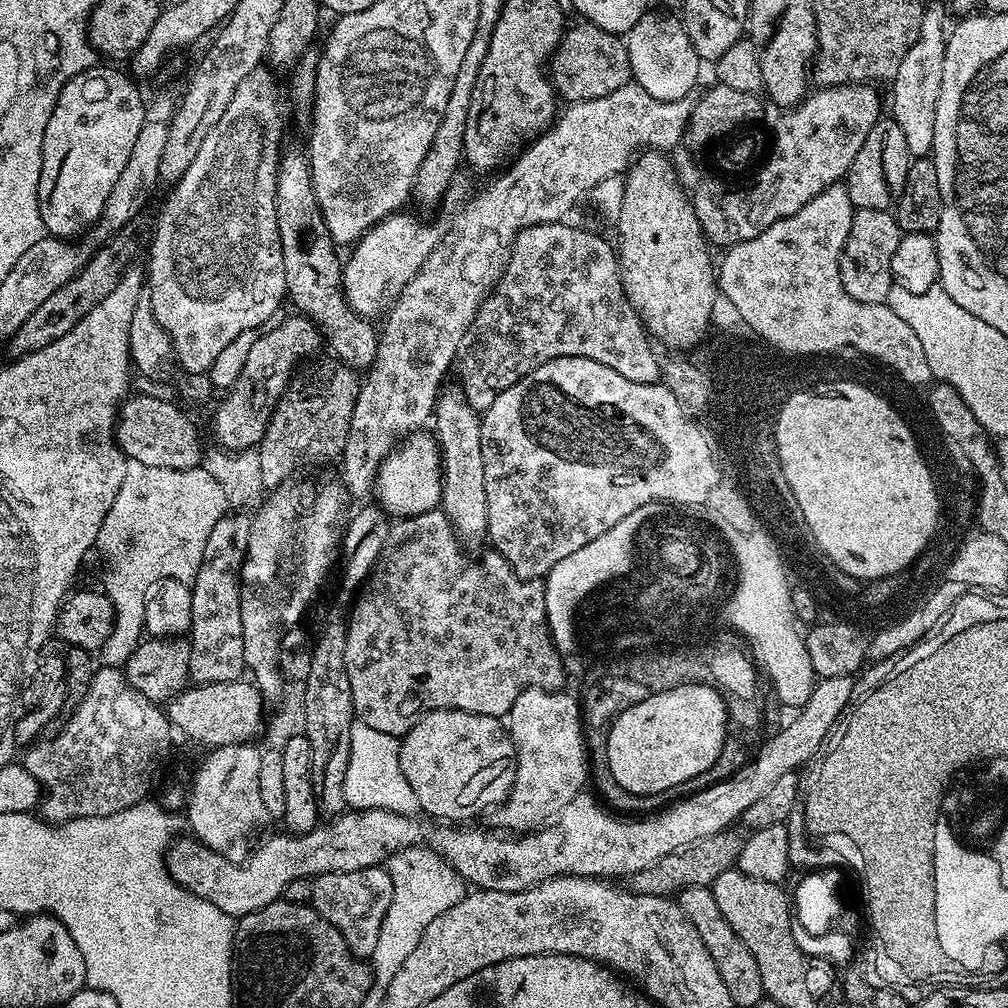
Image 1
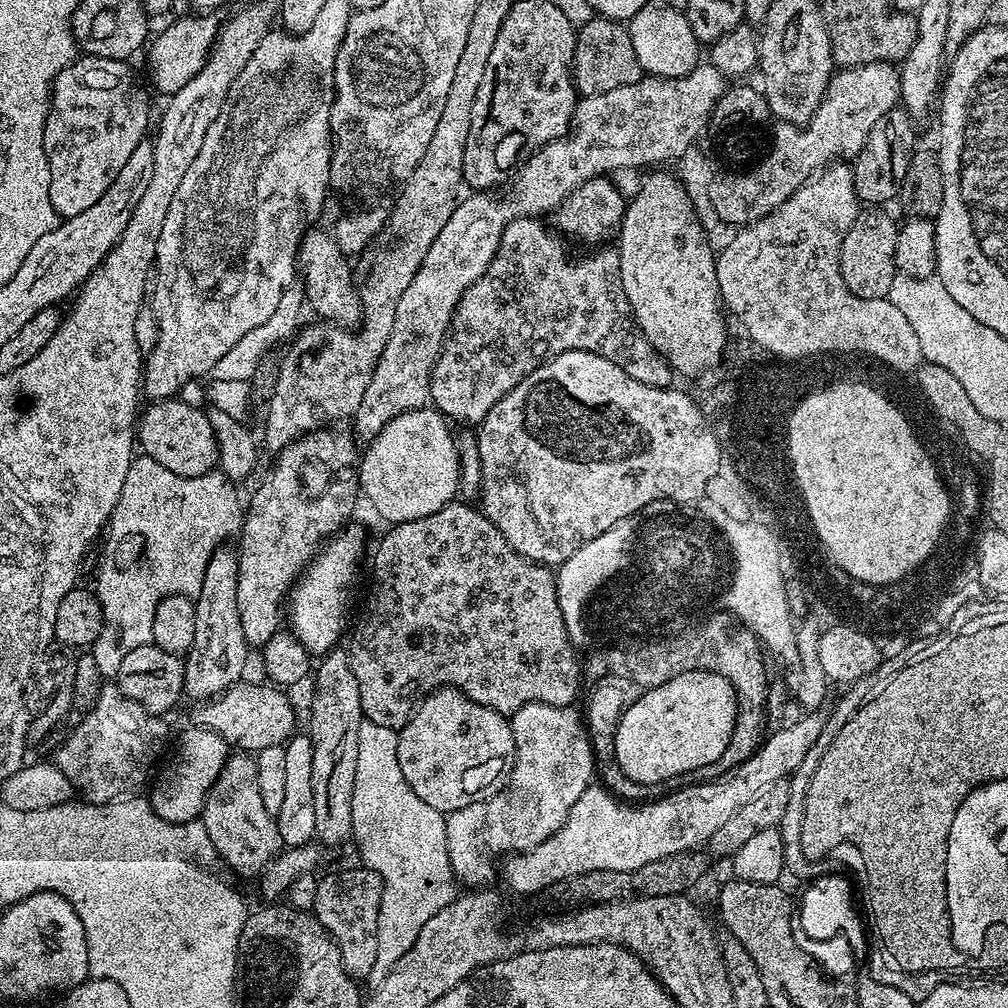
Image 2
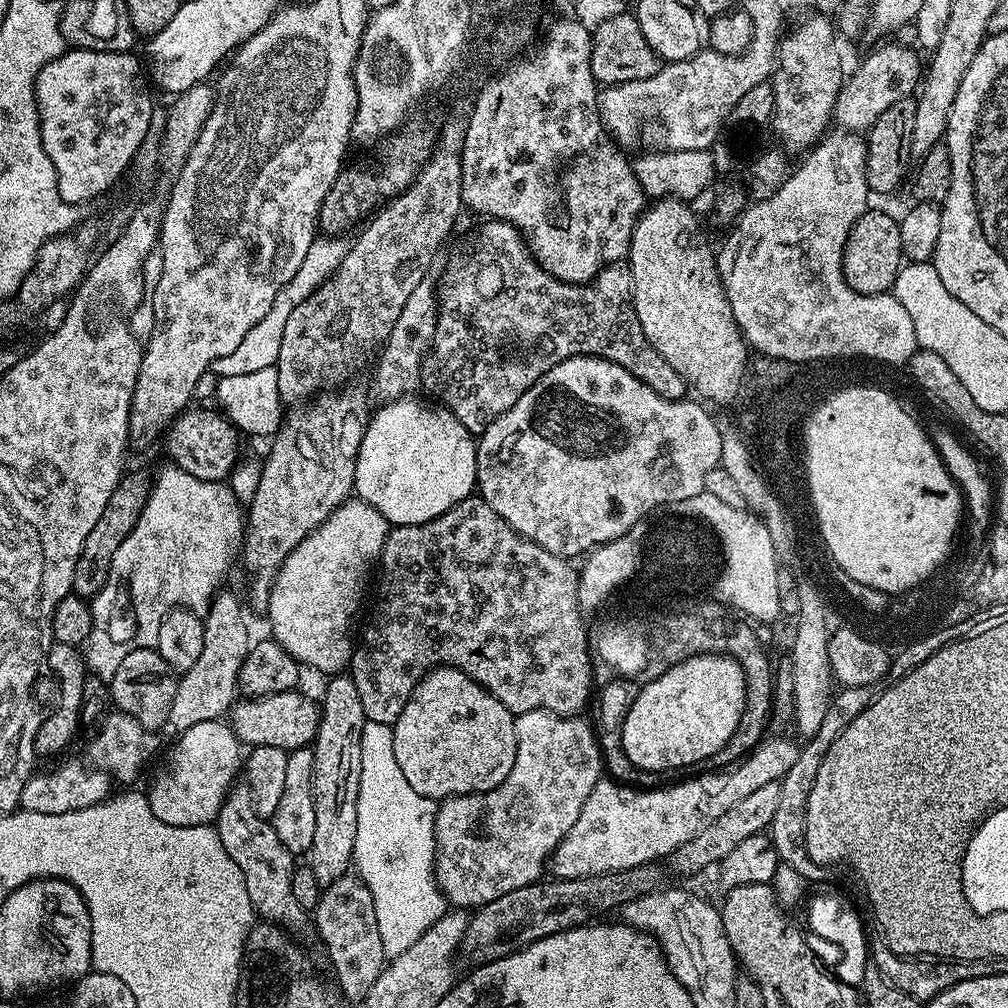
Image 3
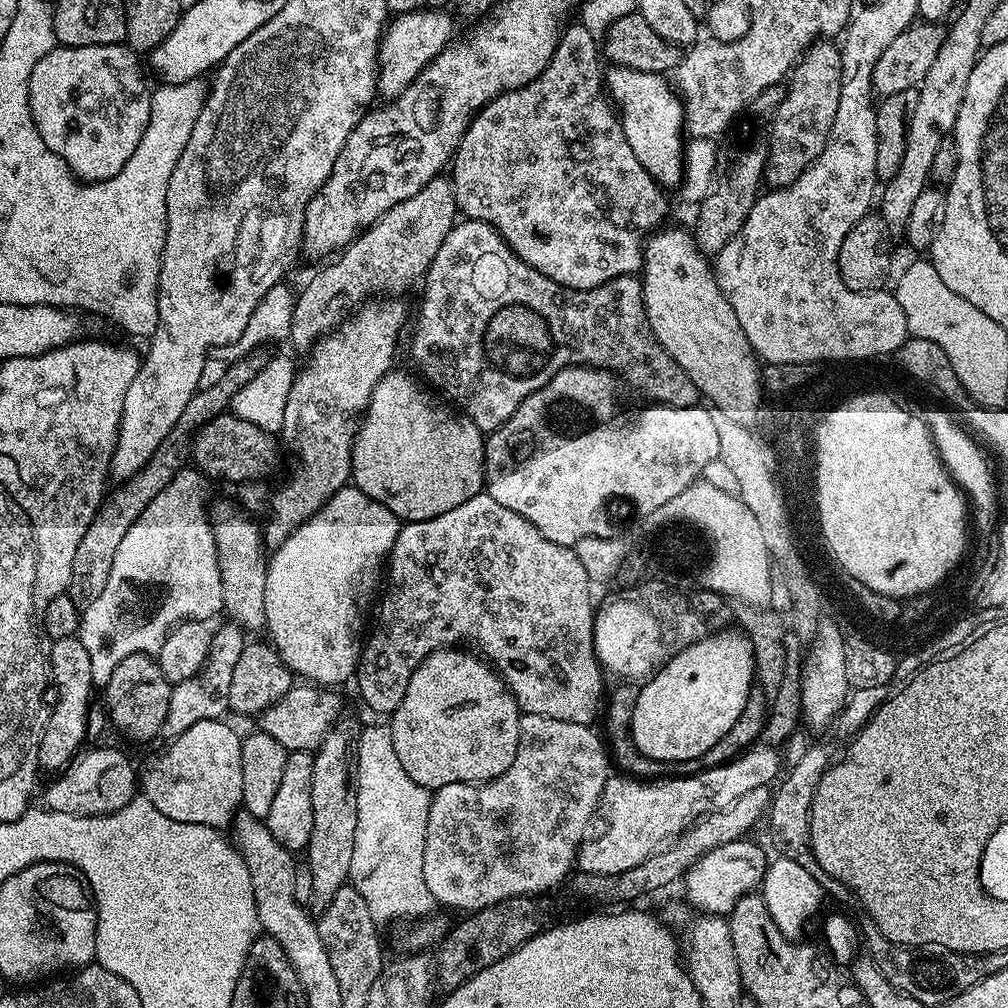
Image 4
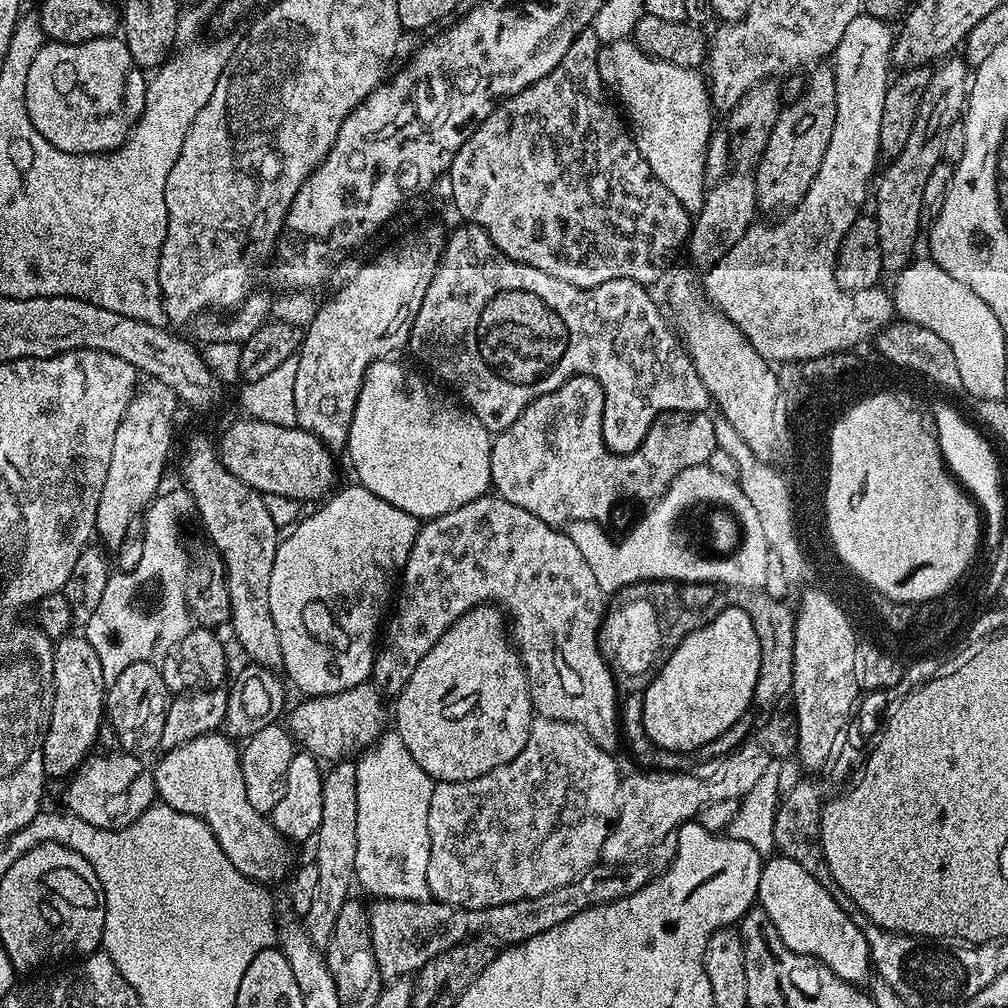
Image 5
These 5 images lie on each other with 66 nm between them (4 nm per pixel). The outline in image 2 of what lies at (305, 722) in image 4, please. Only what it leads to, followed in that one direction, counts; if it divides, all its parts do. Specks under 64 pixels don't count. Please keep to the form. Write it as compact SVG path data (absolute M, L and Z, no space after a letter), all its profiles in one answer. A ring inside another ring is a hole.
M241 682L228 688L214 700L201 703L195 723L221 736L233 749L244 754L266 750L266 746L278 746L292 739L296 728L296 712L288 701L287 691L271 683L247 684Z

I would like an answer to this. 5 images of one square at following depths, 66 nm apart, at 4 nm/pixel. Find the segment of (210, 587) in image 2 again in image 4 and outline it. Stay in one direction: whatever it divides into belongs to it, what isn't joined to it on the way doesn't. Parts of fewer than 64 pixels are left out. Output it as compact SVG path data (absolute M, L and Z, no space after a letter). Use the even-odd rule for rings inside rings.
M227 622L215 629L212 634L212 646L208 660L194 678L186 678L173 684L170 694L170 707L166 709L166 722L163 735L168 738L181 736L190 726L207 720L219 720L229 711L230 681L234 679L234 666L238 666L238 658L246 643L245 629L235 622Z

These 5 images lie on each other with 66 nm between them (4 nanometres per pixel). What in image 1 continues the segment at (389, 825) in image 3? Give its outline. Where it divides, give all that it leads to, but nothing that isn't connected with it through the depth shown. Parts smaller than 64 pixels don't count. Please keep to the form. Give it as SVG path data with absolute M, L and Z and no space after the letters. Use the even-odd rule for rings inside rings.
M356 722L350 730L350 762L346 766L346 786L344 787L344 803L349 809L363 810L377 808L386 812L411 813L419 809L418 798L410 790L410 782L402 774L400 765L400 740L390 734L382 734L382 730L373 730L371 726ZM413 846L391 853L386 867L394 882L394 898L390 898L390 910L386 918L382 918L378 946L374 946L374 954L370 958L372 992L376 994L383 994L390 982L394 982L394 974L398 974L402 962L406 962L406 958L410 958L410 953L418 947L422 934L426 934L426 926L430 926L438 914L446 914L452 904L466 895L465 881L431 847Z

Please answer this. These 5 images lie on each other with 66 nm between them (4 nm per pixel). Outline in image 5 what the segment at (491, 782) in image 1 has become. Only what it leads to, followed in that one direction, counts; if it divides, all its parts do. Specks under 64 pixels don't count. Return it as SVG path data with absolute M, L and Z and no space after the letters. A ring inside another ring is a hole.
M488 602L477 603L458 622L454 622L430 646L426 658L414 666L410 682L406 682L399 696L395 697L394 724L395 735L402 738L404 751L410 754L422 770L436 782L445 780L451 784L482 778L506 762L514 762L530 738L534 713L532 699L528 689L528 675L524 673L524 664L520 653L516 651L509 629L506 627L506 616L499 607Z

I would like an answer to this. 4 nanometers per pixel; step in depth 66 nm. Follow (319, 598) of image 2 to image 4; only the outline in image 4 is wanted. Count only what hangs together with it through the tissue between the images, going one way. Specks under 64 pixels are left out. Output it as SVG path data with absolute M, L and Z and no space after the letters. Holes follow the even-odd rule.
M345 486L339 488L331 498L322 505L309 520L297 526L282 542L280 547L271 553L268 561L268 573L266 574L266 632L269 632L270 643L280 657L286 662L286 666L297 677L311 682L316 686L340 686L343 680L351 681L356 675L356 665L360 662L360 650L362 647L362 635L360 631L364 628L364 615L368 612L368 607L373 607L376 592L376 579L381 579L382 565L387 561L392 547L394 546L398 534L402 527L402 521L399 516L395 516L386 506L382 506L376 500L371 498L355 486Z

